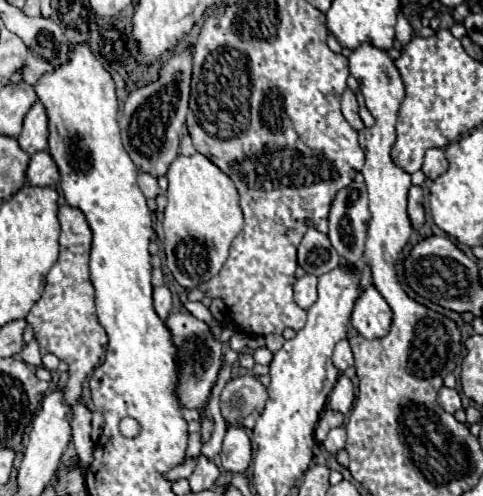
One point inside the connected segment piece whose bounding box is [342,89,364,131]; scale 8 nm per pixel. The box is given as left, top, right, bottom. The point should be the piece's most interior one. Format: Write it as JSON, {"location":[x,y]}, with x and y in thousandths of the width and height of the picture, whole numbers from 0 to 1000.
{"location":[723,214]}

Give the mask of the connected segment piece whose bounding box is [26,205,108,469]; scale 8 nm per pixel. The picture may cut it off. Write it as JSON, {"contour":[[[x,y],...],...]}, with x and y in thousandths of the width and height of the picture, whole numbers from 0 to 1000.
{"contour":[[[128,413],[120,421],[124,446],[124,518],[104,542],[95,558],[95,579],[87,599],[62,623],[54,647],[70,663],[70,683],[83,696],[83,712],[108,712],[124,728],[141,732],[141,764],[128,780],[133,788],[133,817],[149,829],[149,889],[157,897],[161,925],[178,946],[190,933],[190,885],[186,885],[186,845],[190,829],[170,813],[170,768],[207,728],[207,716],[219,704],[224,679],[219,667],[207,659],[199,623],[195,623],[195,579],[182,550],[182,518],[186,518],[186,486],[190,466],[174,429],[149,413]]]}

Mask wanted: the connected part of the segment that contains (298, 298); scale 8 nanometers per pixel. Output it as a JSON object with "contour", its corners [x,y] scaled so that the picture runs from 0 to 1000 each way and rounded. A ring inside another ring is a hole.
{"contour":[[[629,554],[609,571],[609,607],[625,623],[638,623],[654,607],[654,567],[650,554]]]}

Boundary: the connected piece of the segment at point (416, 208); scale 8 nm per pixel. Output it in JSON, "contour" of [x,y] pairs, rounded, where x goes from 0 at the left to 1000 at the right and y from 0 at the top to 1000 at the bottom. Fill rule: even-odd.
{"contour":[[[849,377],[845,389],[845,438],[857,462],[870,462],[878,454],[878,417],[874,417],[874,381],[870,377]]]}

